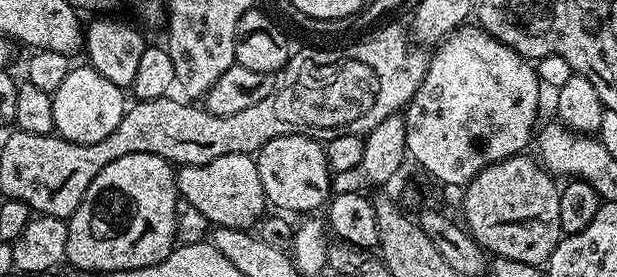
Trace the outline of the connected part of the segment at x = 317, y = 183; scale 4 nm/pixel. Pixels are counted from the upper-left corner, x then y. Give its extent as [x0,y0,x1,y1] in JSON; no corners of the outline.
[255,133,334,215]

